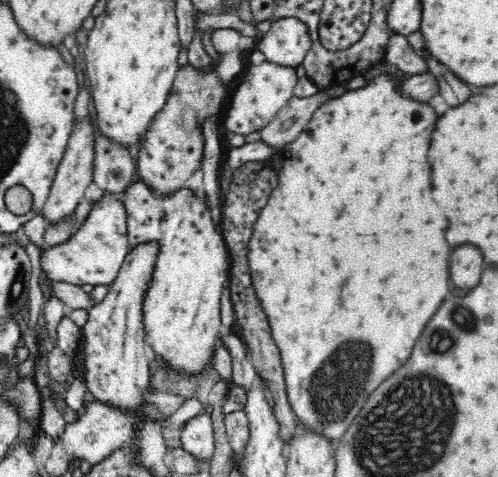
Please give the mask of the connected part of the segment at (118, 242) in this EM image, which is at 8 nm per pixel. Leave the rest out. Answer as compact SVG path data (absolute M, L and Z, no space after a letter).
M103 194L101 200L92 205L88 219L76 235L62 245L42 251L40 268L50 282L68 282L76 286L90 284L94 287L110 285L122 269L129 248L128 214L123 201L120 195Z

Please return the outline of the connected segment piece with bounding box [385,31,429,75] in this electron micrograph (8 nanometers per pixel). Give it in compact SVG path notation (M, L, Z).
M390 31L385 59L395 64L397 69L410 75L429 72L428 63L424 61L422 56L416 54L412 47L410 47L410 43L408 43L406 36L402 36L399 32Z

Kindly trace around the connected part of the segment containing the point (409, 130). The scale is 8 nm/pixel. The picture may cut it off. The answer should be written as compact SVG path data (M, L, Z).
M388 73L378 75L368 80L361 88L346 91L342 96L330 96L322 102L312 118L304 126L304 130L294 142L286 144L279 152L282 168L278 173L279 179L276 190L270 194L270 200L262 214L256 220L254 234L248 246L248 264L250 277L254 285L255 295L262 305L270 325L272 339L281 354L283 377L287 399L296 415L297 420L313 430L316 434L337 442L354 422L356 414L362 410L366 398L384 382L390 374L402 368L410 354L412 346L417 344L418 336L422 334L428 320L440 308L448 294L448 258L452 248L446 244L446 220L444 208L434 202L434 186L432 174L428 166L428 146L430 146L430 132L434 130L438 116L428 104L418 104L399 92L397 78Z

